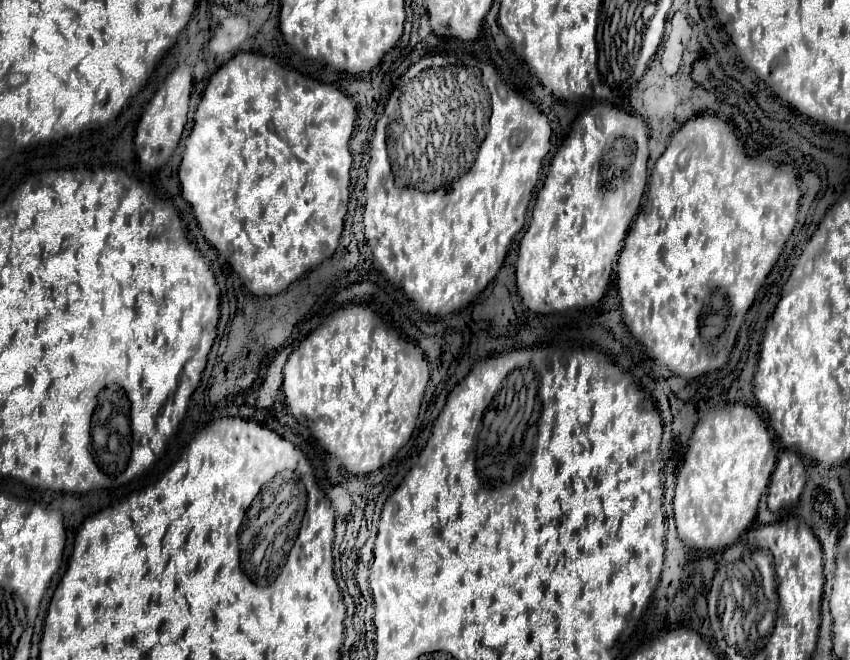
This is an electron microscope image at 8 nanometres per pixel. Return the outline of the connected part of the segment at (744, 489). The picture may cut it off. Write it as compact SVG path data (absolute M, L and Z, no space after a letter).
M735 402L707 412L707 416L703 416L693 428L683 466L677 474L673 506L675 506L677 534L681 536L681 540L693 550L713 550L713 552L721 552L723 548L733 544L741 536L741 532L753 522L757 514L757 504L769 484L775 462L777 462L777 450L773 438L761 414L753 406Z

